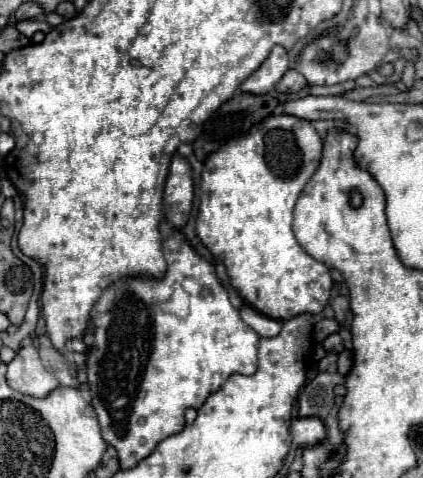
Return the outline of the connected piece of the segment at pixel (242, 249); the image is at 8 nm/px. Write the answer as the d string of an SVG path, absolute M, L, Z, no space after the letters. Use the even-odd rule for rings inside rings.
M271 115L267 117L265 121L261 121L257 127L253 127L249 133L229 141L227 145L223 145L219 151L215 151L207 161L205 161L205 167L203 167L203 173L201 173L201 183L199 183L199 189L201 189L201 205L199 205L199 215L197 215L197 235L199 239L203 241L203 245L227 267L229 271L229 277L231 277L231 283L233 287L241 293L243 301L247 301L251 307L255 307L257 311L261 311L263 315L267 317L273 317L277 321L287 321L291 317L297 317L301 313L321 313L323 307L327 305L329 301L329 295L331 295L331 285L333 285L333 279L329 275L329 267L317 259L313 259L309 253L305 253L301 249L301 245L297 243L295 235L293 235L293 207L295 207L295 201L299 199L299 195L303 193L303 187L305 183L311 179L311 175L315 173L315 169L319 167L319 159L321 159L321 149L323 149L323 139L321 135L315 131L315 127L311 125L311 121L303 121L299 117L293 117L293 115Z

